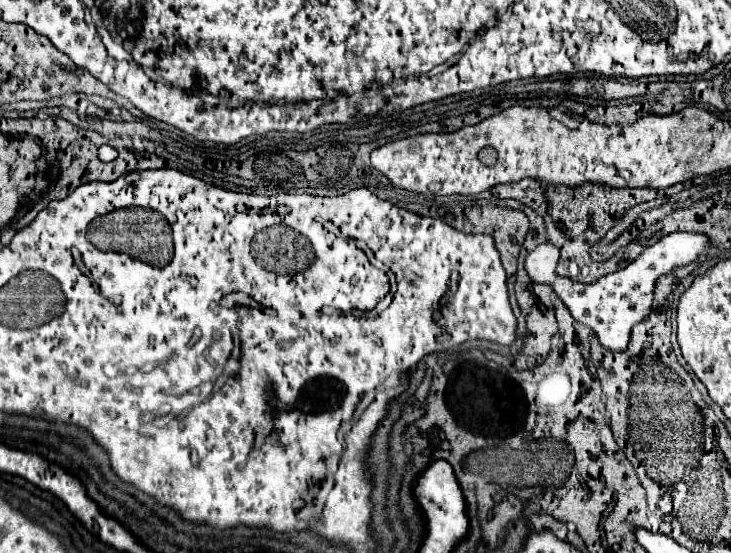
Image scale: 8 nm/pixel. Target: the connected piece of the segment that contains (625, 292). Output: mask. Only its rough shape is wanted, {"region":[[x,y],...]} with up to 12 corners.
{"region":[[674,232],[592,284],[556,274],[558,250],[526,258],[606,350],[624,352],[660,276],[696,262],[710,236]]}

